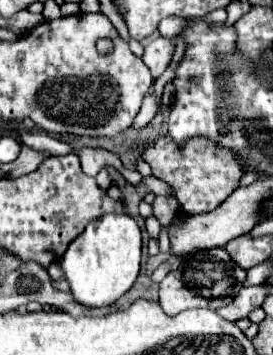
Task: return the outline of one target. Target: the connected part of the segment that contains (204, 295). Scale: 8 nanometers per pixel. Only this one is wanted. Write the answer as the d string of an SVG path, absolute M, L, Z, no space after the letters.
M223 247L209 249L209 251L195 251L185 255L181 265L169 271L167 277L159 283L159 305L167 315L177 315L193 307L209 307L213 299L233 297L241 289L245 277L247 271L237 267L237 263L229 259L229 253L223 251Z

